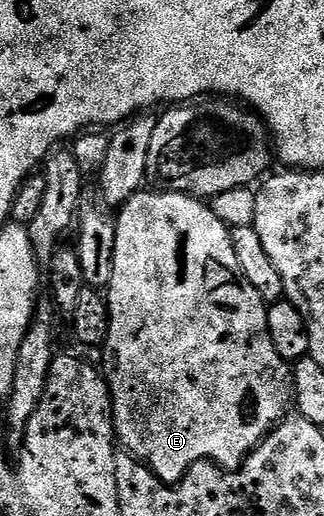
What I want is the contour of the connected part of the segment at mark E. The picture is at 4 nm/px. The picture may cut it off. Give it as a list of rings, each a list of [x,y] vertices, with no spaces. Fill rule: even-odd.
[[[140,191],[134,193],[118,210],[115,222],[115,250],[113,251],[113,279],[105,290],[109,307],[109,335],[101,347],[103,365],[101,372],[111,390],[111,416],[115,418],[115,436],[128,454],[146,465],[164,485],[175,485],[198,461],[212,461],[225,470],[238,469],[243,460],[263,442],[272,429],[288,416],[293,401],[293,369],[277,355],[273,339],[267,330],[267,306],[257,295],[249,279],[241,275],[237,254],[233,252],[231,229],[217,215],[213,215],[210,204],[187,193],[166,191]]]

